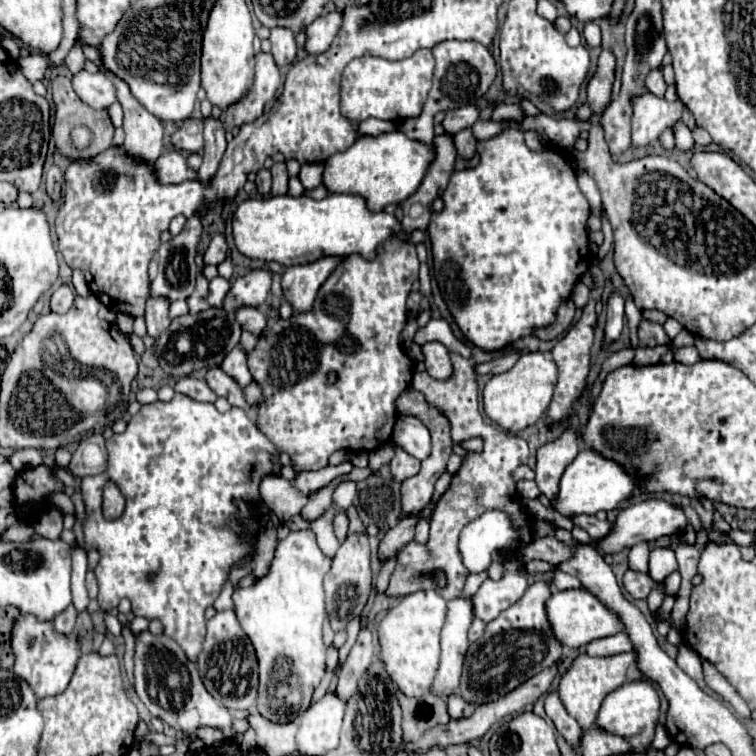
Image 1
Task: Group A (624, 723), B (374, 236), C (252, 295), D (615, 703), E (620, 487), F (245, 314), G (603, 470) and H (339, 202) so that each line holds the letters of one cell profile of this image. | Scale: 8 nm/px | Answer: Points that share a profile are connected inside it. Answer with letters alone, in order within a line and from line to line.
A D
B H
C
E G
F

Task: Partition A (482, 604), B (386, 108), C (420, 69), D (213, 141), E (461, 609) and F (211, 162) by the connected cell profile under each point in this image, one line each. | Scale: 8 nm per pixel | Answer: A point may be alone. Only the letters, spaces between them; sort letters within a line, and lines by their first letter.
A
B C
D F
E

